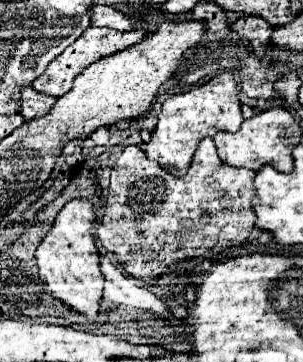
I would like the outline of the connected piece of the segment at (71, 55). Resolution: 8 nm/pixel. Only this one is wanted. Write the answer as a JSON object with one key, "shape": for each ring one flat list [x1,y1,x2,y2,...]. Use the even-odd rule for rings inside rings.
{"shape":[[87,28,83,32,81,38,77,38,69,48,65,48,63,54,59,54,49,66,47,70,33,82,33,88,39,90,39,92,45,92,45,94,51,94,55,98,61,98,63,94,67,94,71,90,71,84,73,80,89,66,93,64,95,60,99,58,105,58,105,56,111,56,111,54,117,54,133,44,139,44,141,40,145,40,147,36,147,28,137,28,137,30,131,30,131,32,117,32,117,30,109,30,109,28]]}

